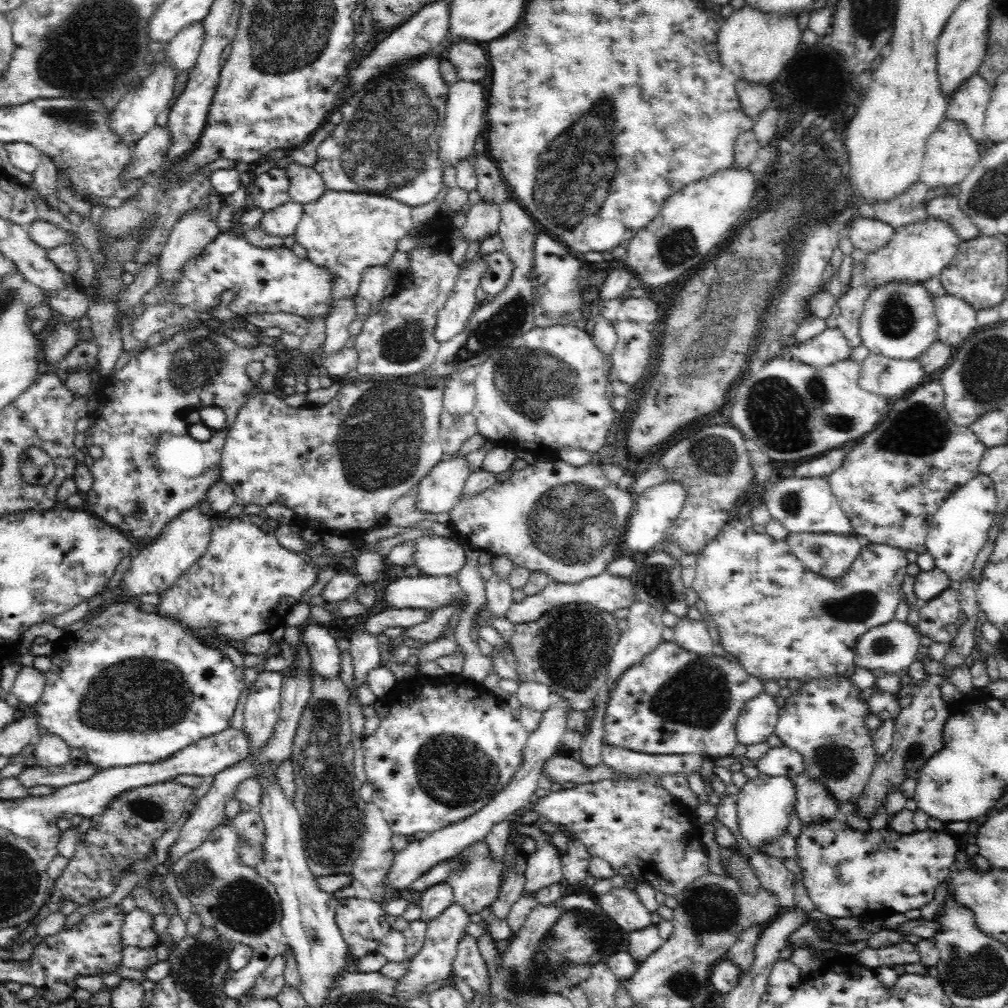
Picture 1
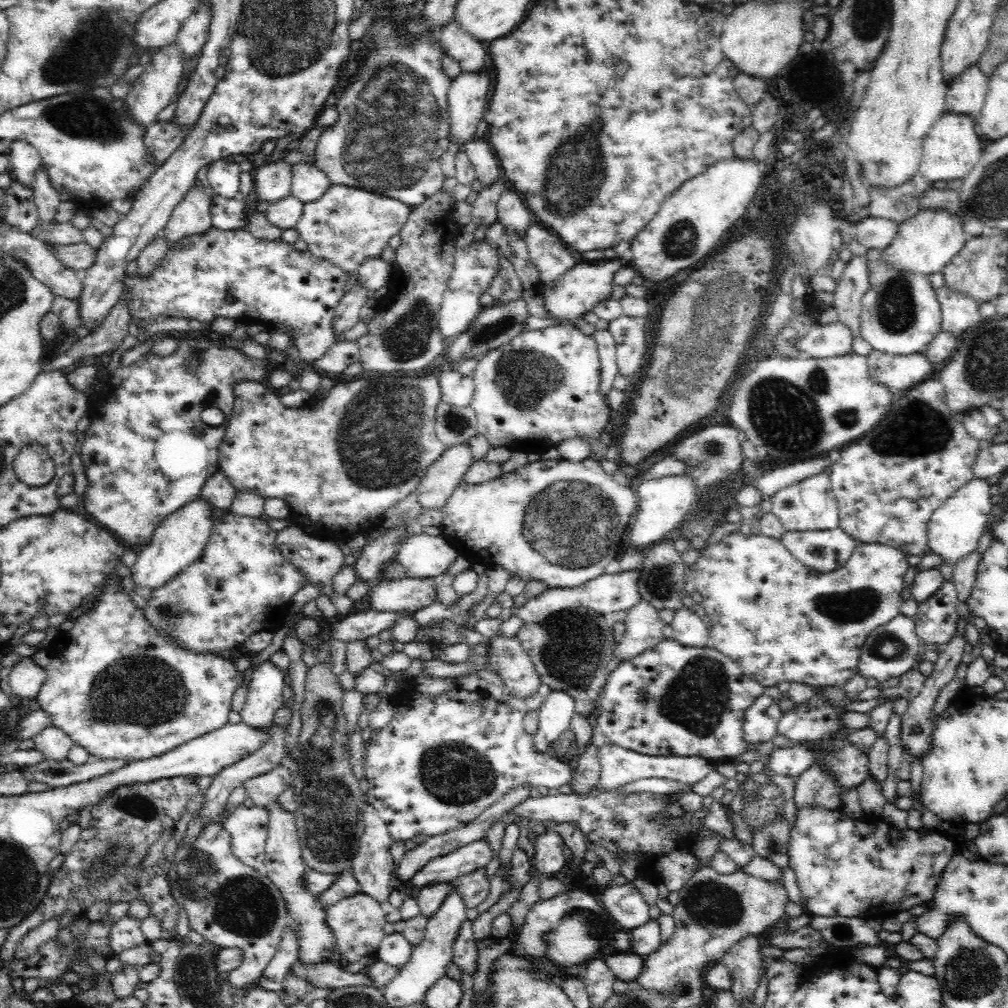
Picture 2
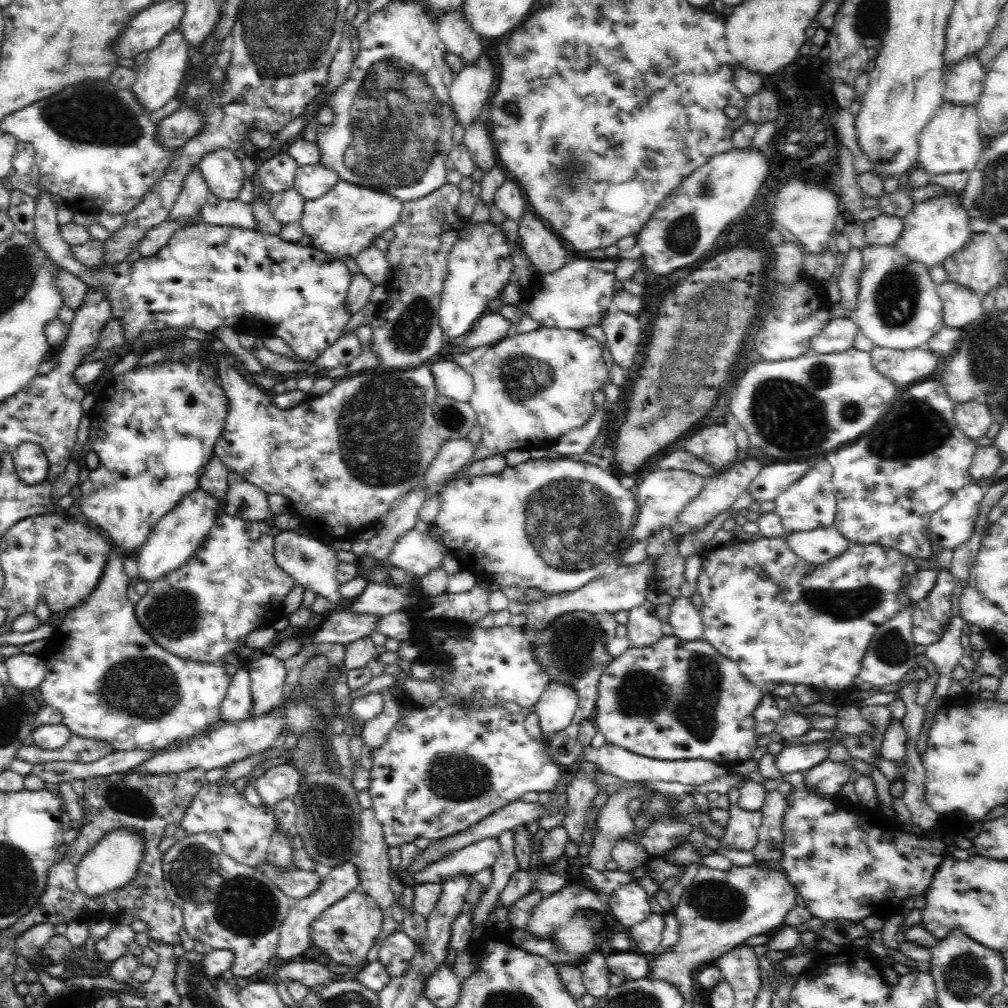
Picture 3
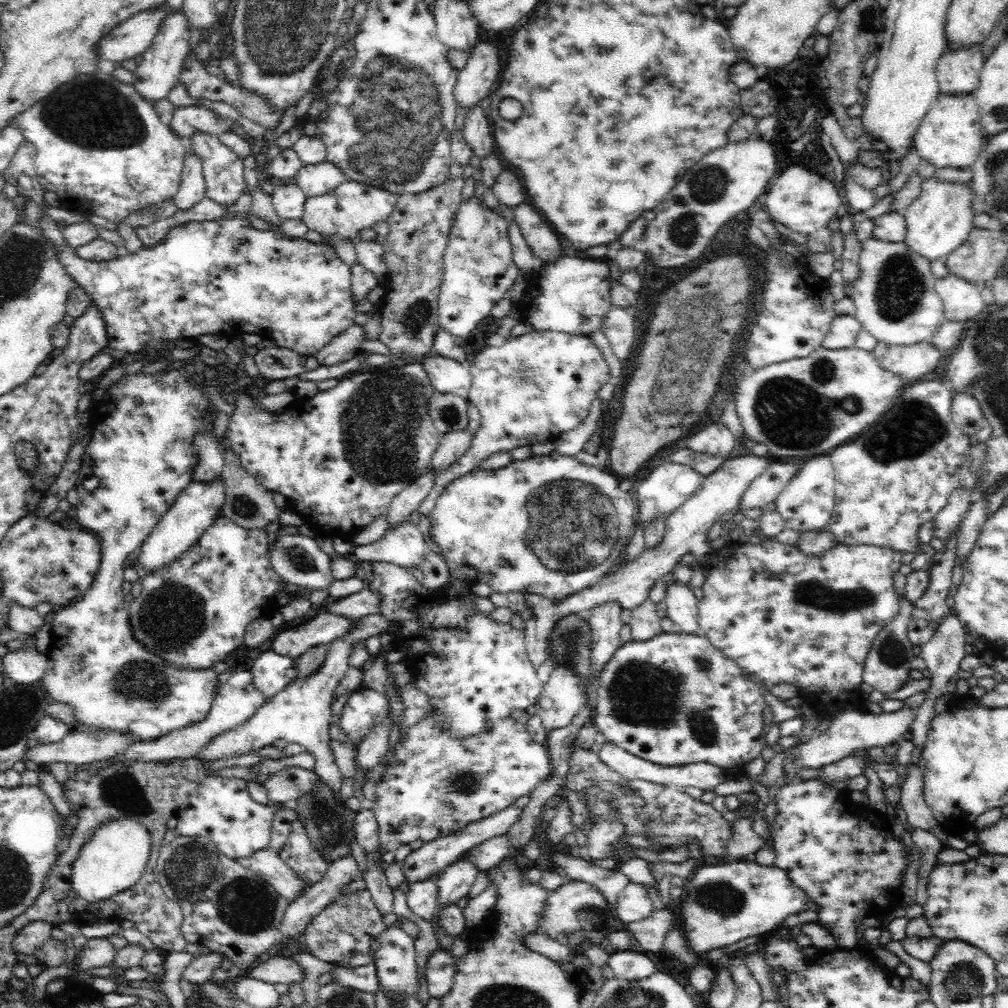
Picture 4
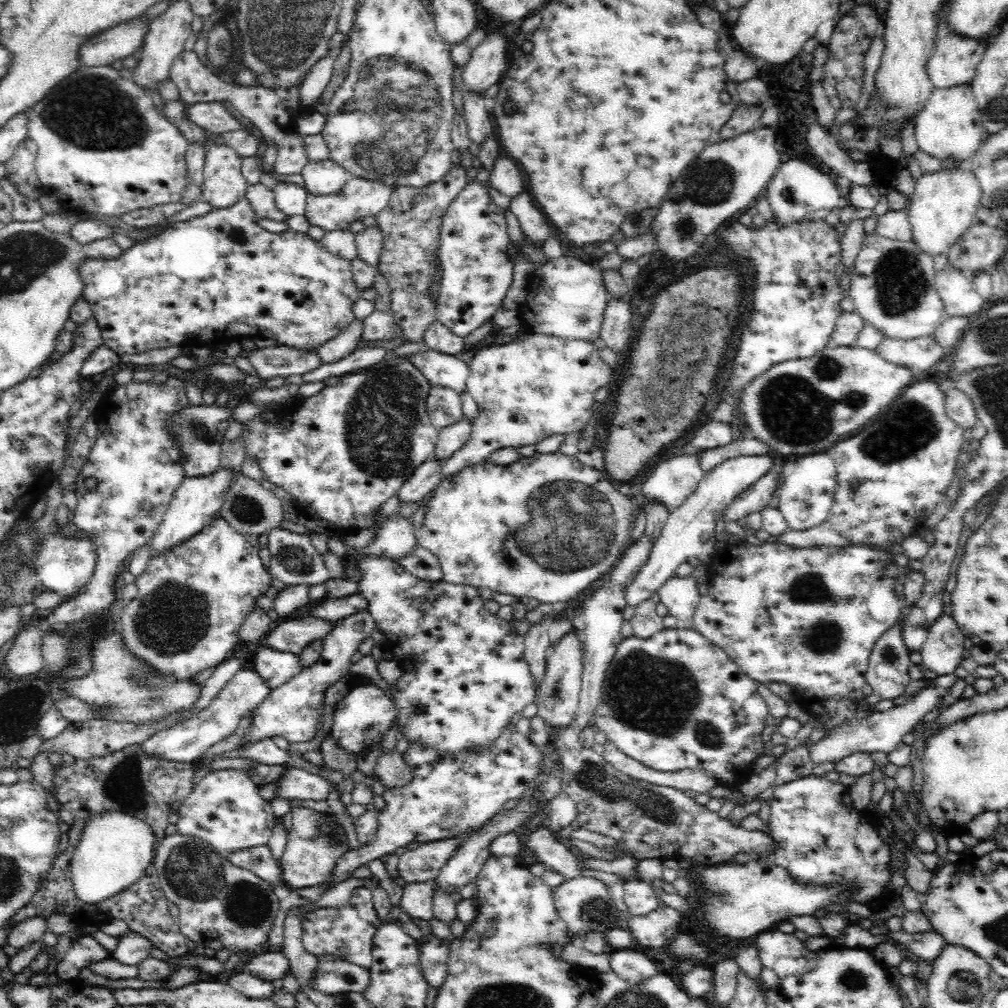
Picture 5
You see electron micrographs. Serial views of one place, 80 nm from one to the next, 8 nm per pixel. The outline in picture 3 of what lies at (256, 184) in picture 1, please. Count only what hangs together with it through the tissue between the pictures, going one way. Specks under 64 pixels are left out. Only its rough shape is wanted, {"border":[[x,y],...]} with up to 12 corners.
{"border":[[279,152],[257,167],[265,190],[293,186],[299,164]]}

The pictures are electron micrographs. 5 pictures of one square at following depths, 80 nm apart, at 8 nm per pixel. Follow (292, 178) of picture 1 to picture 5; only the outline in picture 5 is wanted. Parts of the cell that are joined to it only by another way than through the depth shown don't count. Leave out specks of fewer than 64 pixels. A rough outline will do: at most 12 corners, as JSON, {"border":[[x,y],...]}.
{"border":[[330,157],[301,172],[308,193],[342,192],[351,174]]}

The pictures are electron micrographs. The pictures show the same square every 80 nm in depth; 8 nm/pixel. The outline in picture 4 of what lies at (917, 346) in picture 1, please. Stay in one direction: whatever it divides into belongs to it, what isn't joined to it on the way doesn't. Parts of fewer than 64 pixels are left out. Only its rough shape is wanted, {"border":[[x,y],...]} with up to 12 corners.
{"border":[[862,242],[848,297],[878,342],[911,346],[946,323],[931,261]]}

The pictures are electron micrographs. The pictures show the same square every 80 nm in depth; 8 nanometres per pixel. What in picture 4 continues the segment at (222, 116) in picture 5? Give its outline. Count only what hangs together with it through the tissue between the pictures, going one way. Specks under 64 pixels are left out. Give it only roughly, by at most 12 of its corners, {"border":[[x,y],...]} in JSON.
{"border":[[203,104],[174,108],[170,129],[220,136],[232,121]]}

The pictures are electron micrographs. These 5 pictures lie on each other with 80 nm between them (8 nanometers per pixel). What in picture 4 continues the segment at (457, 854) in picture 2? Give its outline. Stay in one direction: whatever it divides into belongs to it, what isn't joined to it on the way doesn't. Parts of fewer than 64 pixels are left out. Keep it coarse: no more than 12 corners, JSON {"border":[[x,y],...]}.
{"border":[[505,833],[472,850],[480,871],[510,857],[516,847]]}

